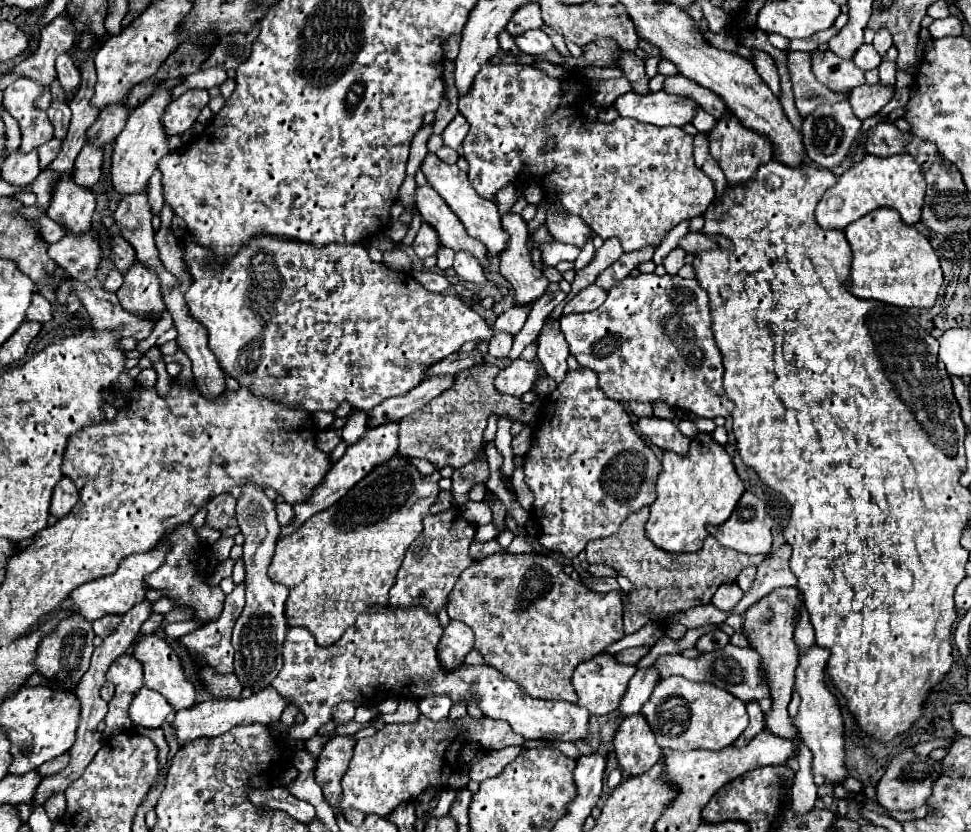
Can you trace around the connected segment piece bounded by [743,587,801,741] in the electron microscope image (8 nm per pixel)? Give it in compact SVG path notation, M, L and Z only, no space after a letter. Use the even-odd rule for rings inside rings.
M783 587L777 591L771 591L767 597L763 597L757 605L753 605L745 613L745 623L743 623L743 633L749 641L749 647L759 653L759 667L763 681L771 689L771 711L765 713L765 729L777 737L783 739L797 739L797 729L787 713L787 705L791 701L793 685L795 685L795 667L797 667L797 645L793 641L793 629L797 623L799 615L799 605L801 605L801 593L793 587Z

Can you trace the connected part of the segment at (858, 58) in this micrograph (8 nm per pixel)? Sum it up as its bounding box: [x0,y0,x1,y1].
[853,45,881,71]

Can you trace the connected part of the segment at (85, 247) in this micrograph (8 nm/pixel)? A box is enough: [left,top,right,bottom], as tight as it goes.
[47,231,101,283]

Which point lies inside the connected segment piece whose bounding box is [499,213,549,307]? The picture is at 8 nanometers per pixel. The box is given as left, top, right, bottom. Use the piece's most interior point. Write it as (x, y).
(529, 284)

